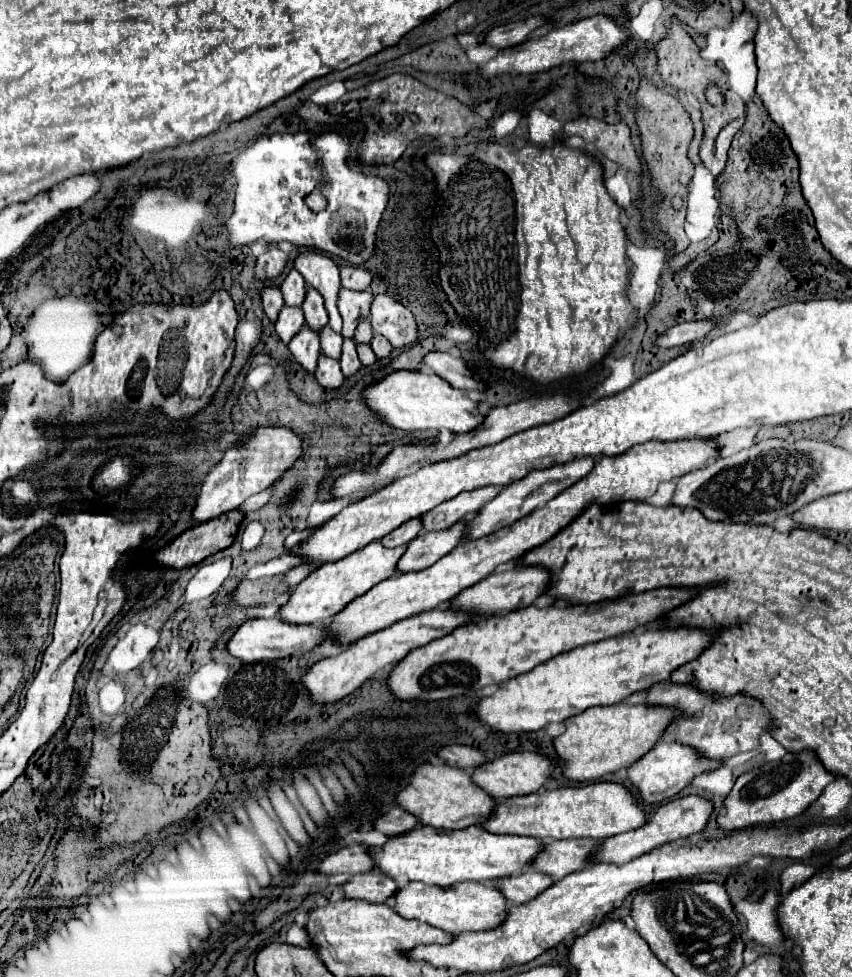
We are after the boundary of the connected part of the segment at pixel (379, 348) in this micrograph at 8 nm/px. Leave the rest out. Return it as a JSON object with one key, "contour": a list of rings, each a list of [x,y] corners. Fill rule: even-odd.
{"contour":[[[374,334],[370,346],[372,346],[372,350],[374,350],[374,354],[376,354],[378,358],[386,358],[386,356],[390,354],[390,350],[392,350],[390,342],[388,342],[382,334]]]}

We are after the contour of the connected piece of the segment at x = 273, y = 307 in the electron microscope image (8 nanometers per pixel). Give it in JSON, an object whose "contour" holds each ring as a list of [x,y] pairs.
{"contour":[[[264,286],[260,296],[262,296],[262,304],[264,304],[266,316],[268,316],[272,322],[276,322],[276,316],[278,316],[278,312],[280,312],[282,304],[284,304],[280,288],[278,288],[278,286]]]}

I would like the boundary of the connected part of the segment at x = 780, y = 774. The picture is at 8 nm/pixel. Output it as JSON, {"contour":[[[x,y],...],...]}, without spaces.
{"contour":[[[808,752],[786,754],[780,762],[768,762],[758,770],[742,774],[730,794],[724,798],[724,814],[716,818],[720,830],[744,830],[760,824],[776,824],[788,818],[802,814],[820,794],[822,790],[836,780],[834,774],[824,770],[824,766]]]}

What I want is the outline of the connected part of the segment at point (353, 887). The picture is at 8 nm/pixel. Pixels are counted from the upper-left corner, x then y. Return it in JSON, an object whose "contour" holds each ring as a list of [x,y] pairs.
{"contour":[[[374,870],[374,872],[364,872],[358,876],[352,876],[348,882],[342,884],[342,890],[344,890],[346,898],[380,904],[380,902],[386,902],[398,890],[398,886],[394,884],[392,878]]]}

